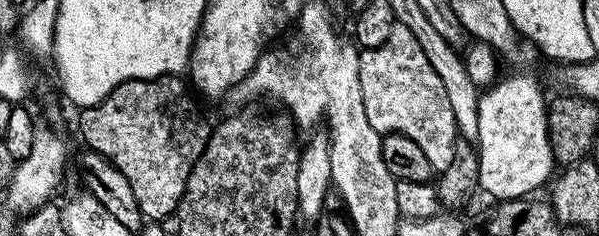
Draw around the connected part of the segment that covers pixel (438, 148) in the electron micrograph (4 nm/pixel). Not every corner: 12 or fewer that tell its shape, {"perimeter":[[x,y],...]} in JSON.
{"perimeter":[[410,28],[360,50],[362,104],[433,171],[454,160],[454,108]]}

